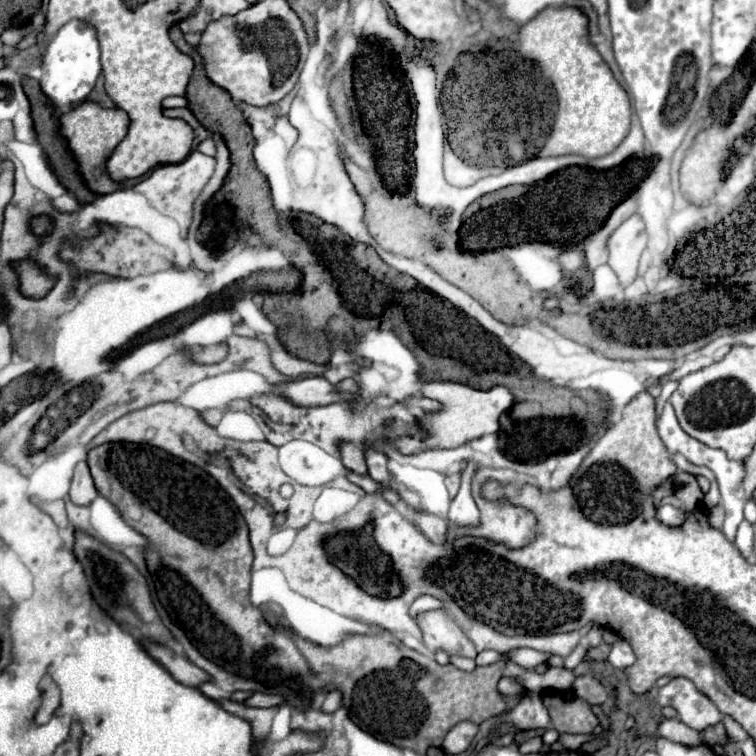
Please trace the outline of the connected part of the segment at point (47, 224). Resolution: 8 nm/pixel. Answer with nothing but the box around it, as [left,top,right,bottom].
[31,214,53,236]

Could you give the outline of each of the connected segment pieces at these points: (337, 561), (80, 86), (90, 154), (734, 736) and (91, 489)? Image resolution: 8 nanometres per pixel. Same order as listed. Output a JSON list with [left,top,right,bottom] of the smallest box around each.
[[323,522,405,598],[39,20,101,108],[59,102,129,194],[723,716,749,742],[71,462,99,506]]

